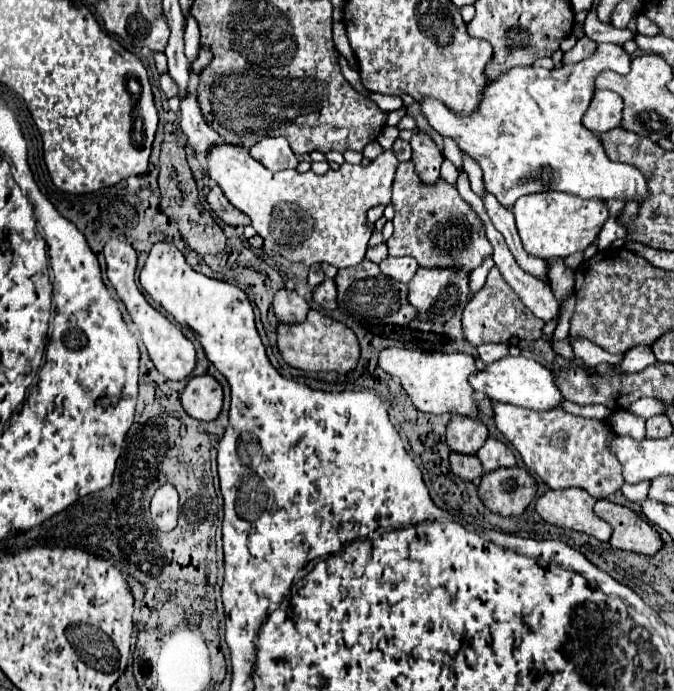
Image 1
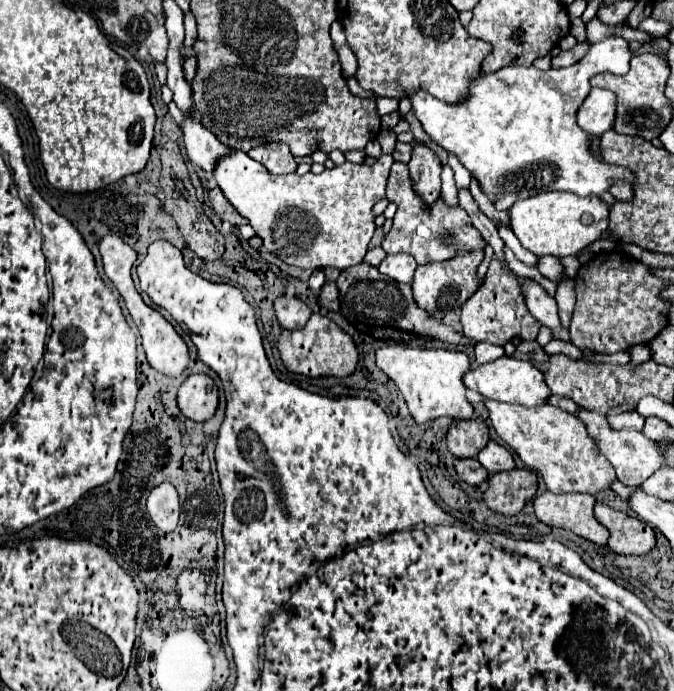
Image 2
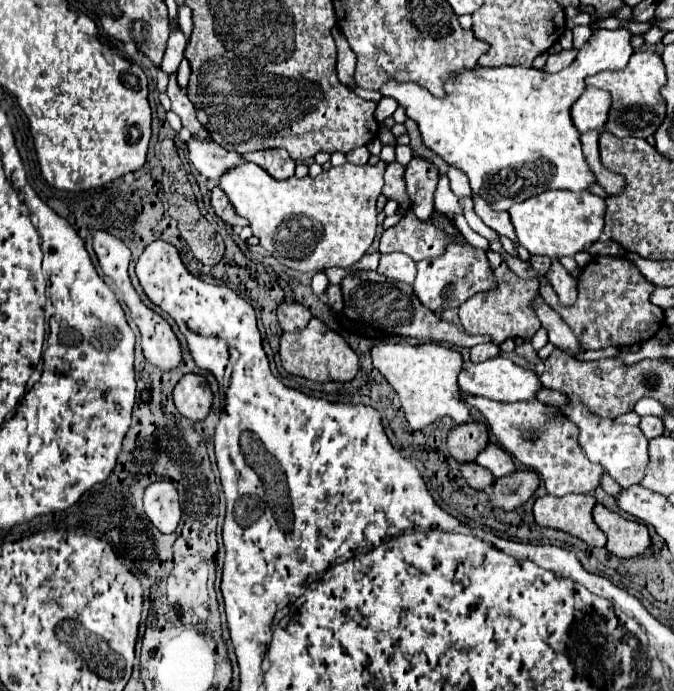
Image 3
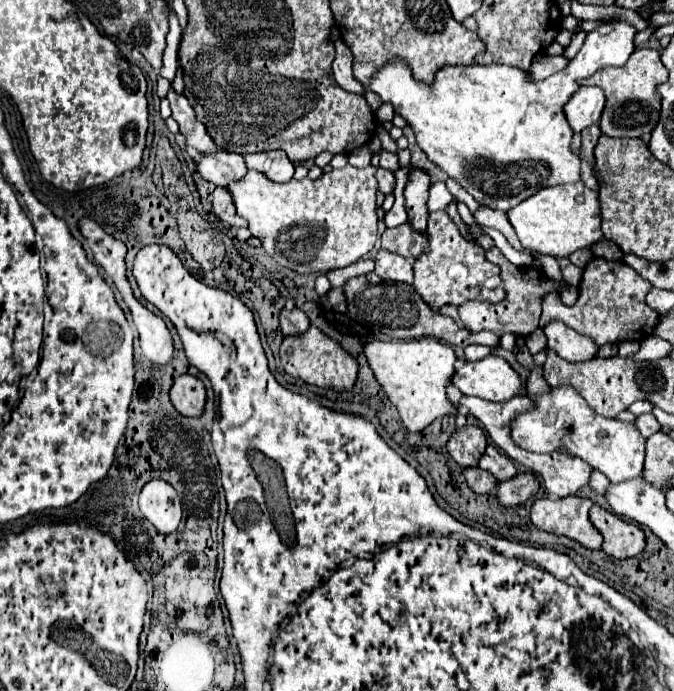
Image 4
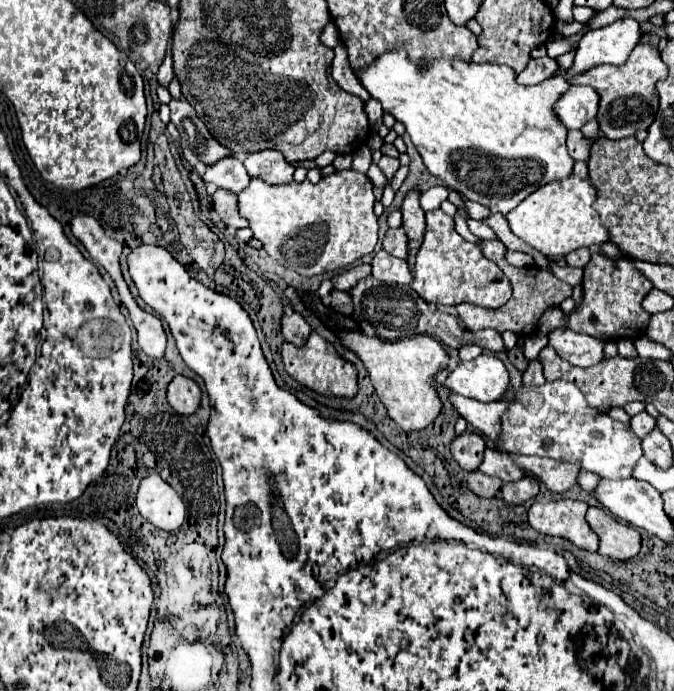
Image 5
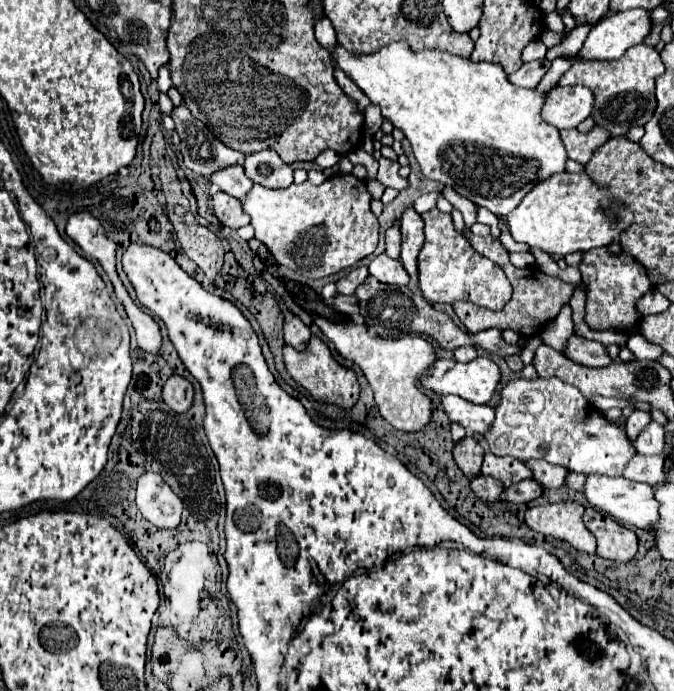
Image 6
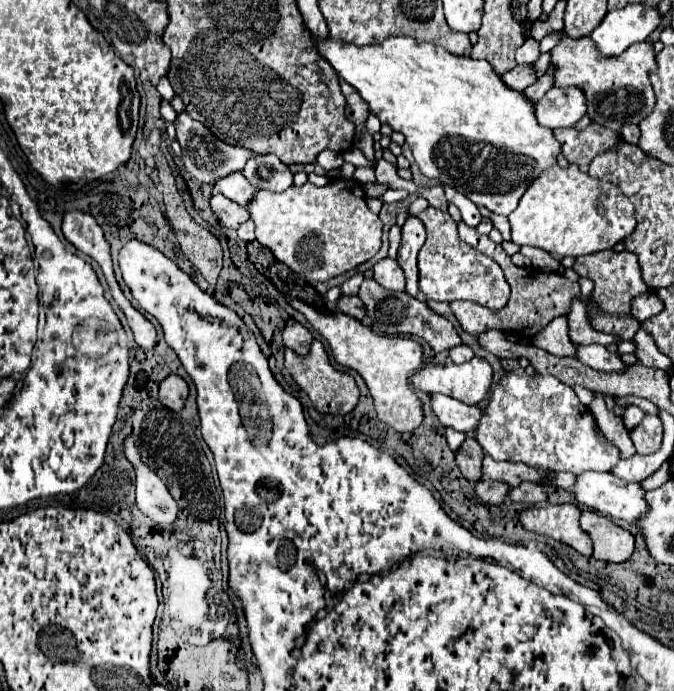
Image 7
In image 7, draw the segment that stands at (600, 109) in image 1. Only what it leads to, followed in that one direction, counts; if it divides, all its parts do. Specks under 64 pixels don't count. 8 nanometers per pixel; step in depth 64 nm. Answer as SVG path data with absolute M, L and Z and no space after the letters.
M550 88L544 98L536 102L534 114L540 126L570 128L586 114L584 94L580 94L578 88Z

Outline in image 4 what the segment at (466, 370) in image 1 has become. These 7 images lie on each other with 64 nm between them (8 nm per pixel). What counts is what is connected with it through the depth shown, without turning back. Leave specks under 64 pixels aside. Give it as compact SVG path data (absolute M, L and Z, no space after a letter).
M436 338L422 340L390 341L368 340L362 346L364 356L374 372L376 382L382 386L388 400L396 406L404 426L410 432L420 432L428 424L432 424L438 416L456 416L458 428L466 426L466 416L454 408L454 404L446 398L446 386L450 384L456 356L450 346L442 344Z

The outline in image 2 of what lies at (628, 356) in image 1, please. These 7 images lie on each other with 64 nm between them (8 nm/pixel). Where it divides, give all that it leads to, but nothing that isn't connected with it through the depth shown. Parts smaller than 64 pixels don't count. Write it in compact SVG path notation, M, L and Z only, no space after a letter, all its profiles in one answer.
M640 344L640 346L636 346L636 348L632 348L632 366L638 366L638 364L642 364L642 362L646 362L646 360L650 360L652 356L650 356L650 348L646 346L646 344Z

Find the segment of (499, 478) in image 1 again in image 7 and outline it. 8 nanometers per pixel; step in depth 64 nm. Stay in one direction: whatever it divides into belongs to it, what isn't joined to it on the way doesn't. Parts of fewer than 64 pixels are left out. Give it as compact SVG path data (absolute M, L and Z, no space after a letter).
M524 482L516 488L510 490L508 498L512 502L528 502L528 504L542 504L546 500L546 492L540 484L532 484L532 482Z

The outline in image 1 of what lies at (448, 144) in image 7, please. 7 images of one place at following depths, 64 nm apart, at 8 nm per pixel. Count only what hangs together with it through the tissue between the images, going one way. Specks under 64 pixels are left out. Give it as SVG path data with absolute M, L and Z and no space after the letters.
M598 44L596 52L572 66L554 70L516 66L484 86L478 110L460 116L440 100L422 98L420 110L432 130L442 138L452 138L480 168L486 192L510 208L520 196L560 190L580 198L646 198L646 180L638 168L608 160L600 138L582 126L584 108L592 100L592 86L602 70L630 70L630 56L620 44Z

